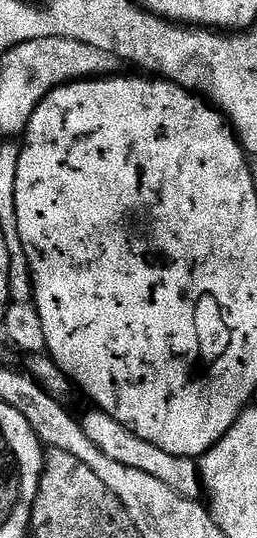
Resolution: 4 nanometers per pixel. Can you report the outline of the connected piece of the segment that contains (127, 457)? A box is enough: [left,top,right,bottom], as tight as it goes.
[79,408,203,500]

